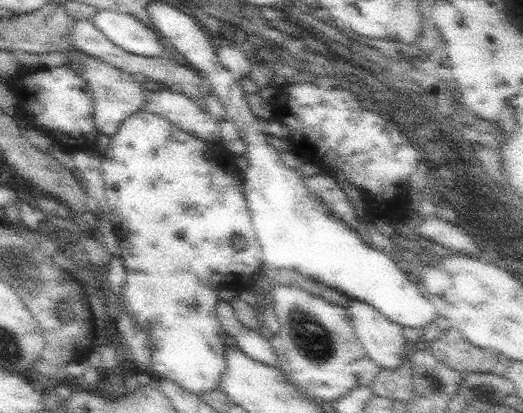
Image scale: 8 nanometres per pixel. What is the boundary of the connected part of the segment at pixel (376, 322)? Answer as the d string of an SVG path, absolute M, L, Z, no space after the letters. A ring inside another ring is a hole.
M351 301L347 305L351 323L363 351L379 369L397 369L405 359L403 327L377 311L371 303Z

